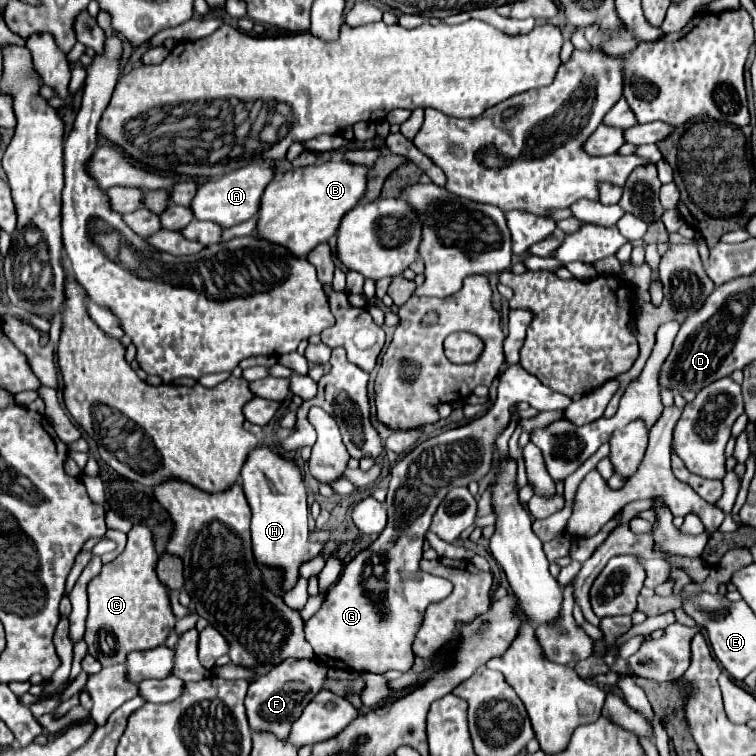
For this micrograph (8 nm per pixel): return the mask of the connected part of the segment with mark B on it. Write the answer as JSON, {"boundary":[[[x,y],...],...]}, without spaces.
{"boundary":[[[329,160],[325,164],[311,164],[303,168],[293,168],[285,172],[279,180],[273,180],[261,198],[261,212],[259,212],[259,226],[255,236],[265,240],[273,240],[275,244],[285,244],[295,256],[307,256],[317,244],[327,242],[339,228],[341,218],[357,206],[357,202],[365,196],[367,190],[367,174],[369,166],[351,164],[347,160]]]}

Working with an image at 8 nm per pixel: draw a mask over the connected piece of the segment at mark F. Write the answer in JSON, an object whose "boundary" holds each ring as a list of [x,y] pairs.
{"boundary":[[[291,658],[291,660],[283,660],[271,672],[251,682],[247,698],[245,698],[245,708],[247,708],[251,730],[271,732],[281,740],[289,736],[289,728],[293,720],[301,716],[309,700],[313,700],[313,696],[323,688],[327,670],[329,668],[321,664],[321,660],[317,658]]]}

